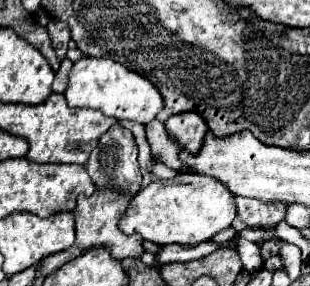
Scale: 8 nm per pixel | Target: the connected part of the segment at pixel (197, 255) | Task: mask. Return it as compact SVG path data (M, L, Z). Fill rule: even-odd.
M205 241L201 245L195 247L183 247L183 245L167 245L157 253L157 261L163 263L173 263L173 261L193 261L193 259L201 259L209 253L215 253L221 245L215 241Z

